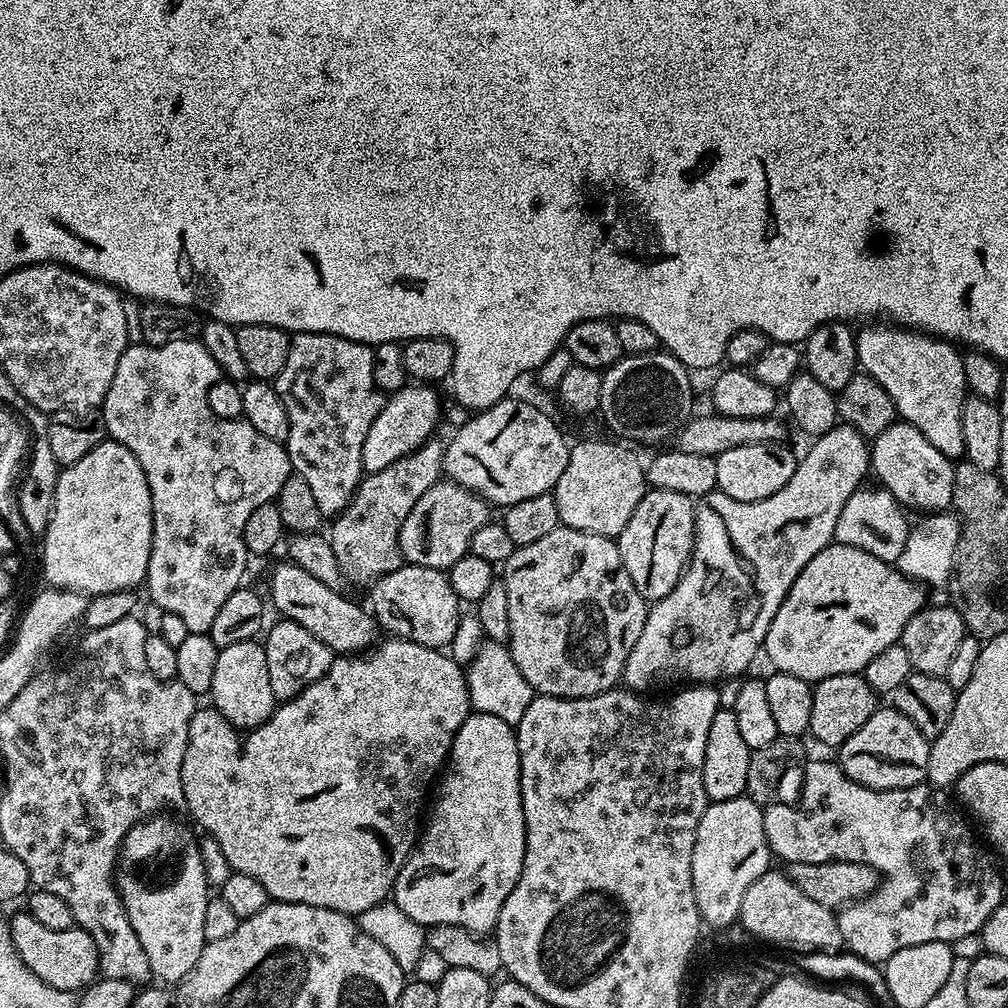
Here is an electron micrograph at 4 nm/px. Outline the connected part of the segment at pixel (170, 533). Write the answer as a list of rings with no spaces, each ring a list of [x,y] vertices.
[[[199,339],[179,340],[178,342],[166,342],[166,346],[150,346],[143,342],[129,343],[128,349],[122,354],[118,362],[118,370],[114,370],[114,382],[110,382],[110,390],[106,390],[106,398],[102,405],[102,415],[107,435],[117,440],[134,458],[138,458],[138,466],[142,466],[142,474],[146,474],[146,482],[150,486],[150,502],[152,503],[152,545],[150,546],[150,562],[148,563],[148,579],[146,589],[148,596],[157,604],[160,612],[178,614],[186,625],[188,632],[208,633],[210,626],[214,626],[214,618],[218,610],[226,603],[226,598],[234,594],[244,583],[244,571],[248,568],[250,554],[246,550],[246,542],[242,538],[242,530],[246,530],[246,521],[251,512],[258,510],[258,506],[271,504],[282,490],[282,482],[286,482],[288,476],[293,475],[292,463],[288,461],[288,449],[284,444],[274,442],[258,434],[254,426],[250,426],[242,418],[239,420],[227,420],[218,418],[214,410],[206,402],[206,394],[214,382],[222,379],[222,373],[218,362],[211,356],[211,352]]]

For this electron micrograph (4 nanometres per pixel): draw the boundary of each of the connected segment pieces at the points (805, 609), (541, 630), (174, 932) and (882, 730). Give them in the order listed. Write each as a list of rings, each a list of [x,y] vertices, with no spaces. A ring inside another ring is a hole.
[[[827,544],[798,574],[794,586],[786,594],[778,614],[770,622],[770,630],[764,639],[763,655],[775,671],[794,674],[809,682],[825,680],[834,674],[863,673],[864,667],[886,646],[897,643],[910,618],[925,607],[925,589],[917,581],[903,576],[899,568],[882,558],[874,558],[866,550],[854,546]]]
[[[563,526],[550,530],[550,534],[538,538],[538,542],[521,544],[502,566],[502,582],[506,586],[506,594],[510,598],[510,634],[508,635],[508,653],[514,658],[514,666],[522,673],[522,678],[530,682],[533,693],[542,696],[561,696],[567,700],[587,700],[603,692],[613,691],[621,683],[626,658],[630,658],[630,650],[634,650],[634,642],[642,635],[642,626],[646,626],[649,605],[638,594],[634,582],[630,582],[630,574],[626,574],[626,566],[622,566],[622,554],[618,550],[616,540],[611,536],[599,536],[593,532],[583,532]]]
[[[153,814],[132,825],[128,836],[120,843],[114,883],[130,918],[130,926],[134,926],[134,934],[138,934],[138,942],[142,942],[142,950],[146,950],[153,977],[160,982],[179,982],[186,974],[190,974],[190,970],[194,970],[206,943],[202,934],[202,921],[210,899],[210,885],[198,836],[178,817],[164,815],[168,814]]]
[[[880,706],[874,714],[870,714],[870,718],[866,718],[863,726],[858,726],[858,730],[854,730],[854,734],[850,734],[850,738],[846,738],[846,742],[840,745],[838,763],[850,779],[862,786],[874,790],[898,790],[927,781],[931,749],[929,737],[924,736],[922,730],[918,730],[918,726],[914,726],[914,722],[906,718],[906,714],[891,706],[885,706],[885,708]]]

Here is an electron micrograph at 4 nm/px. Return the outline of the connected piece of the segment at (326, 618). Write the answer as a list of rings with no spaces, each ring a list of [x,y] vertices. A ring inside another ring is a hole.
[[[283,562],[272,572],[268,588],[272,591],[270,604],[280,611],[279,615],[286,620],[298,622],[298,626],[310,630],[318,642],[326,642],[336,654],[363,654],[377,643],[378,625],[375,616],[367,607],[355,604],[343,596],[344,592],[331,589],[308,574],[300,565]]]

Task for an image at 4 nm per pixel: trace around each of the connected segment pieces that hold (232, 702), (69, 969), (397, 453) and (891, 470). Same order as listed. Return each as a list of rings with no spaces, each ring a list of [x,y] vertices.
[[[247,640],[220,649],[218,662],[214,666],[210,704],[237,730],[257,728],[272,717],[272,711],[277,708],[278,702],[274,698],[274,690],[270,690],[270,673],[266,671],[266,650],[263,643]]]
[[[20,910],[20,913],[10,920],[10,934],[14,942],[14,950],[26,962],[26,966],[42,982],[46,982],[52,988],[66,990],[75,993],[83,990],[97,979],[100,970],[100,955],[96,949],[94,938],[86,934],[86,930],[78,927],[67,928],[66,930],[49,930],[42,926],[27,910]]]
[[[405,386],[385,399],[384,408],[374,418],[370,434],[362,446],[362,466],[365,473],[386,470],[390,462],[398,462],[406,454],[418,450],[427,440],[433,439],[436,423],[440,420],[440,396],[432,386]]]
[[[907,422],[891,424],[871,441],[872,472],[879,483],[905,509],[921,508],[924,514],[940,514],[952,508],[956,469],[949,457],[943,456],[926,438]]]

